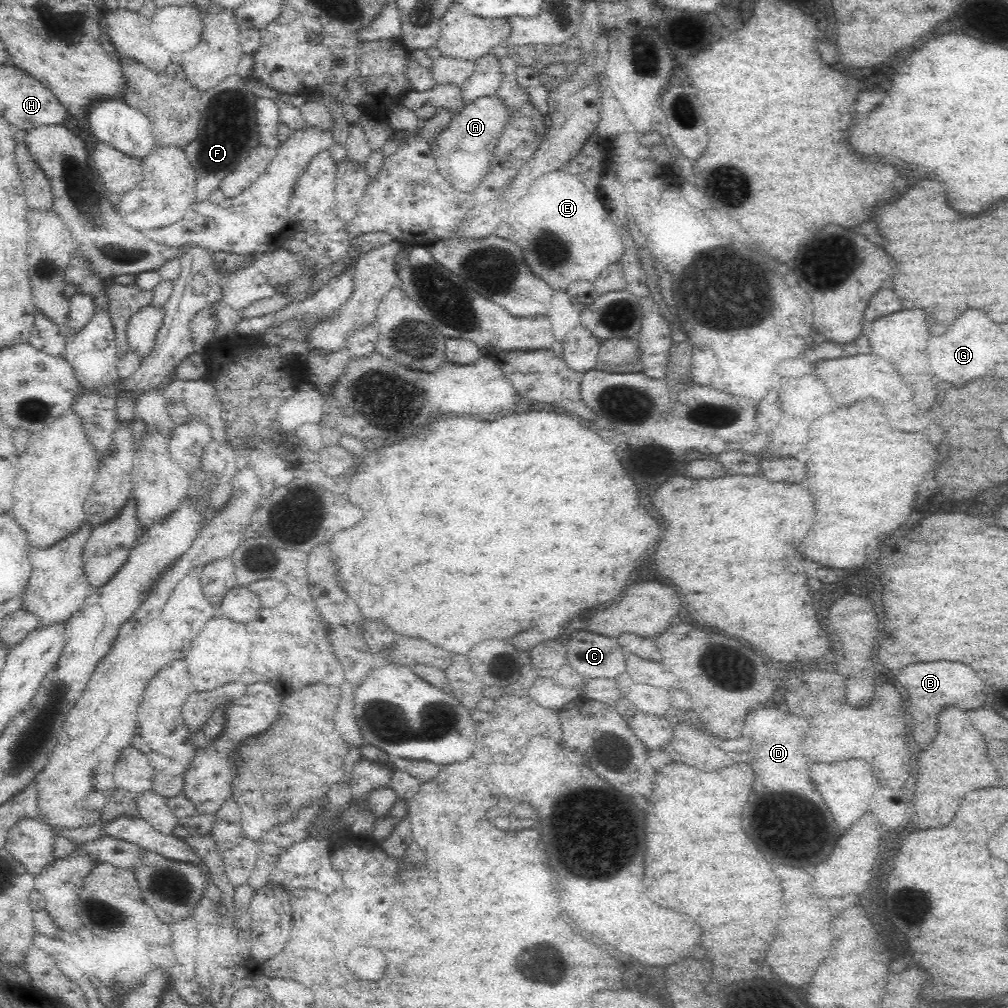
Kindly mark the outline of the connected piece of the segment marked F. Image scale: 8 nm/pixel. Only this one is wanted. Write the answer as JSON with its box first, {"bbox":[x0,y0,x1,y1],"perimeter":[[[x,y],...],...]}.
{"bbox":[184,72,259,203],"perimeter":[[[237,72],[226,76],[220,84],[202,94],[199,133],[184,148],[188,163],[196,173],[194,203],[208,201],[209,196],[221,185],[222,179],[226,178],[248,152],[259,144],[255,109],[257,96],[258,89],[254,88],[248,78],[242,78]]]}

